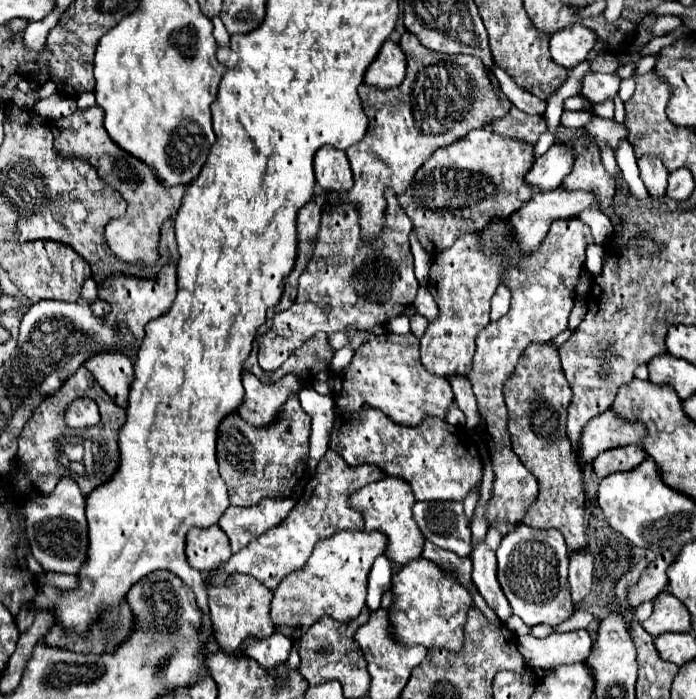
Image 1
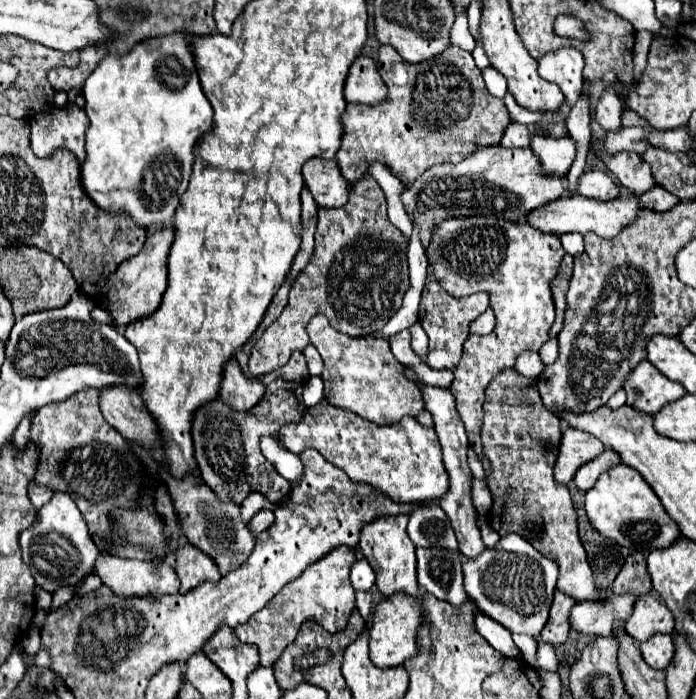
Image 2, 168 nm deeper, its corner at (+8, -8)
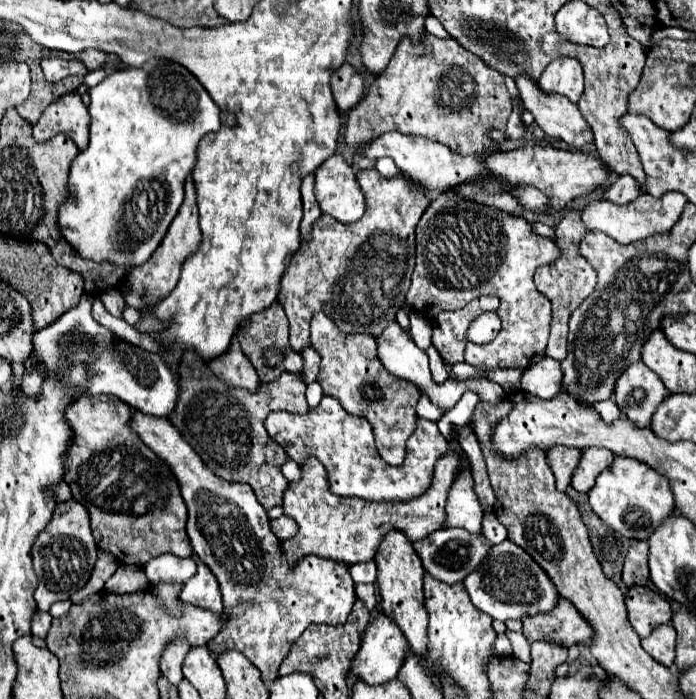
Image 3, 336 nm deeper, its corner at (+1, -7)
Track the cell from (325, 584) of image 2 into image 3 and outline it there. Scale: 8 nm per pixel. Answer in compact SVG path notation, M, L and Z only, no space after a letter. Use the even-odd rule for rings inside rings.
M131 409L131 429L135 429L139 439L163 459L177 477L189 511L187 535L193 551L221 585L223 605L231 621L209 643L213 655L237 649L261 669L263 681L277 679L279 665L289 647L311 623L341 625L347 621L351 605L357 599L349 567L309 555L289 569L279 551L279 539L271 533L267 511L259 505L249 485L219 481L219 477L203 465L191 445L179 437L169 417L147 417L147 413Z

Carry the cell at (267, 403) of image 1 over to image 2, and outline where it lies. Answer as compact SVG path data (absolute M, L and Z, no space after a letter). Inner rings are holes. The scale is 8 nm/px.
M232 358L224 370L222 370L222 384L220 384L220 396L236 410L248 410L260 402L260 396L264 396L264 384L258 380L250 380L242 374L238 362Z

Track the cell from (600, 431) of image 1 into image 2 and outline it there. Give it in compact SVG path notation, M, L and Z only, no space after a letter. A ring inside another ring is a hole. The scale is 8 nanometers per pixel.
M566 428L562 432L558 458L554 464L554 480L558 484L568 484L574 478L576 470L590 458L596 458L600 450L604 450L600 440L592 438L590 434Z

